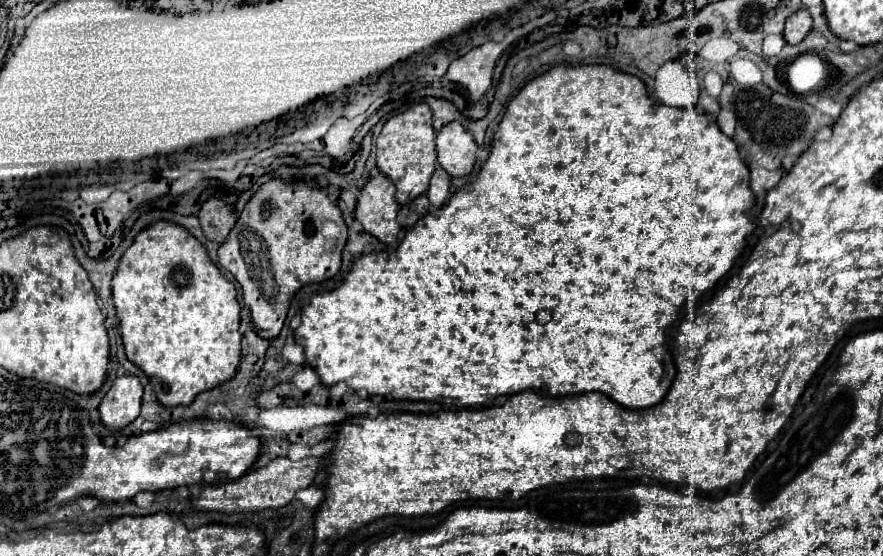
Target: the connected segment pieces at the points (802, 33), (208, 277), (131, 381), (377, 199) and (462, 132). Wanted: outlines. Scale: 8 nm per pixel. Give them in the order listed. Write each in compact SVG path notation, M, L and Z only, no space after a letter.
M800 9L788 17L784 39L790 45L798 45L810 31L812 31L812 15L808 13L808 9Z
M156 221L148 229L140 231L120 259L118 273L112 279L112 299L120 319L126 357L152 379L156 397L162 405L190 405L198 393L210 391L234 377L242 353L236 287L210 261L204 245L184 227L168 221Z
M120 375L116 377L112 389L100 403L102 423L112 429L124 429L140 415L142 405L142 385L140 379L134 375Z
M378 173L364 185L356 203L356 219L362 223L366 233L382 243L394 243L400 233L396 221L398 201L394 193L396 189L392 181Z
M458 121L444 125L436 135L438 163L452 177L466 177L472 173L476 163L476 149L478 145L472 133Z

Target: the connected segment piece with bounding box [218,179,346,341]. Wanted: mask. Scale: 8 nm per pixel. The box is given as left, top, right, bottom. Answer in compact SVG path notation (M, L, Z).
M272 179L264 183L258 193L246 203L236 227L230 231L226 243L218 249L218 261L240 283L244 293L242 299L250 309L254 331L262 339L270 341L280 335L294 293L308 283L322 283L326 279L332 279L340 271L344 245L346 241L342 213L338 205L328 199L328 193L324 189L314 189L304 183L284 183L280 179Z

